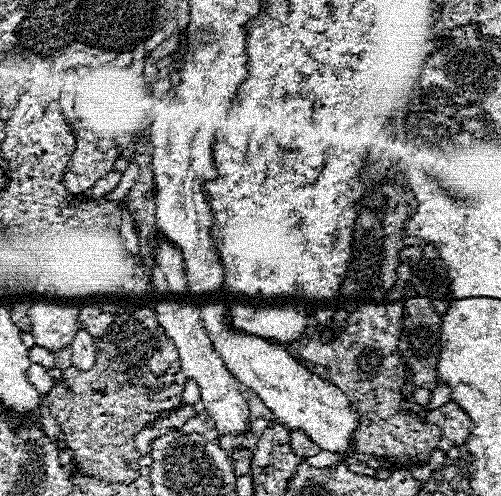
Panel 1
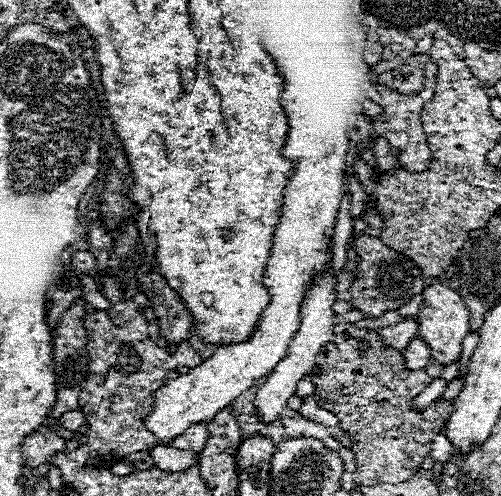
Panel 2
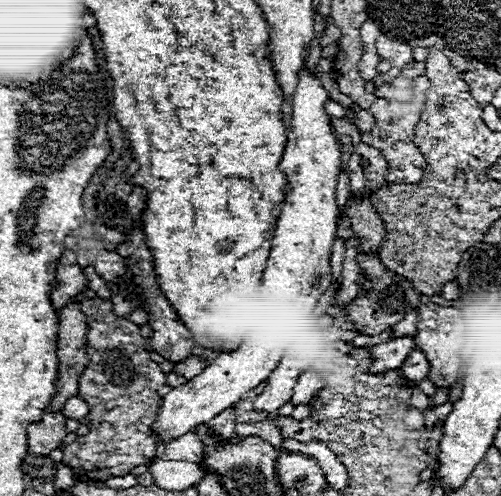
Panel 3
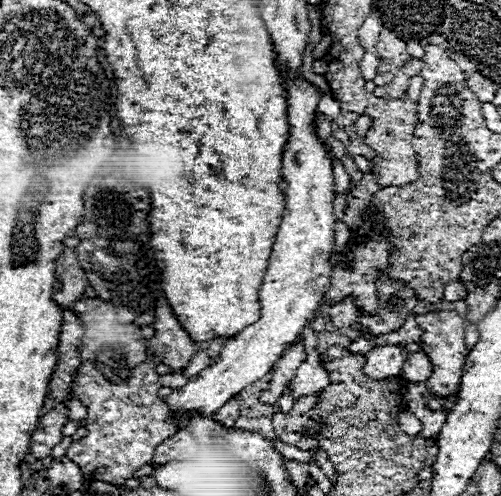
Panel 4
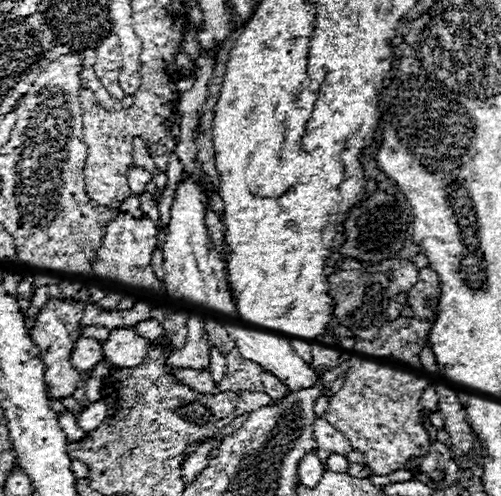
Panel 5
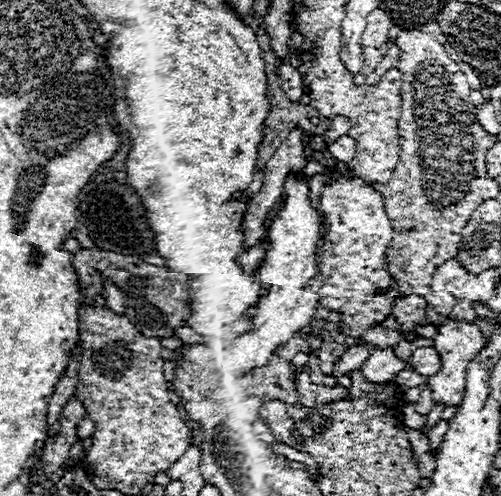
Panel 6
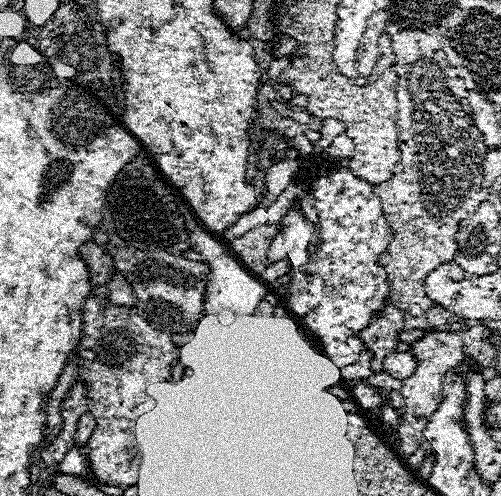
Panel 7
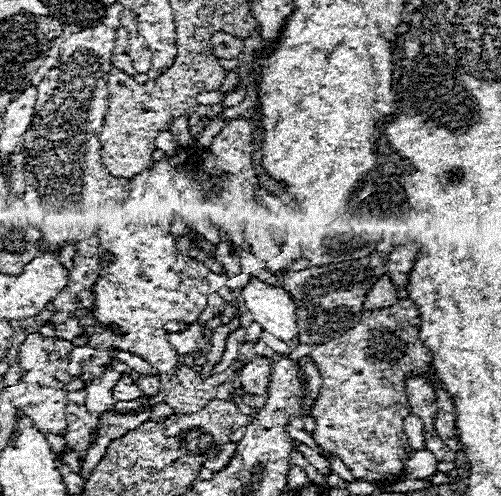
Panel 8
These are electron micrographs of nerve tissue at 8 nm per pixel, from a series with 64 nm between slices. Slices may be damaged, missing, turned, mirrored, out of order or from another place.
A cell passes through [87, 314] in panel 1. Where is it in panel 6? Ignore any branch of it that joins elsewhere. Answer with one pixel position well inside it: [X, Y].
[383, 367]

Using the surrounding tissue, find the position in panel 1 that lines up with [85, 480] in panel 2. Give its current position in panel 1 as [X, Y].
[413, 482]

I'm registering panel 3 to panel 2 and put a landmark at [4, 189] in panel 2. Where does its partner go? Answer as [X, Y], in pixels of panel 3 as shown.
[7, 176]

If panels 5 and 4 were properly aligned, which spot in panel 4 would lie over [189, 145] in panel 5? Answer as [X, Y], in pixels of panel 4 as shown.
[307, 127]

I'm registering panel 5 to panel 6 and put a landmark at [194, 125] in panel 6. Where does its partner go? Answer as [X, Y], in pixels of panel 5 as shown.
[289, 151]

